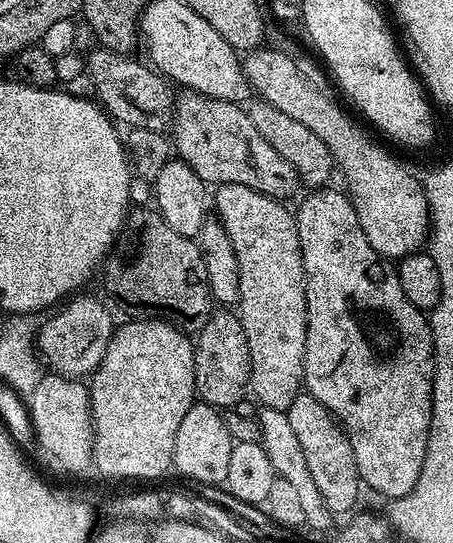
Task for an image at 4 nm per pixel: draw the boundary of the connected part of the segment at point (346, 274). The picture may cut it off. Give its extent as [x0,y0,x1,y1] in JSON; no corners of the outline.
[294,187,435,499]

